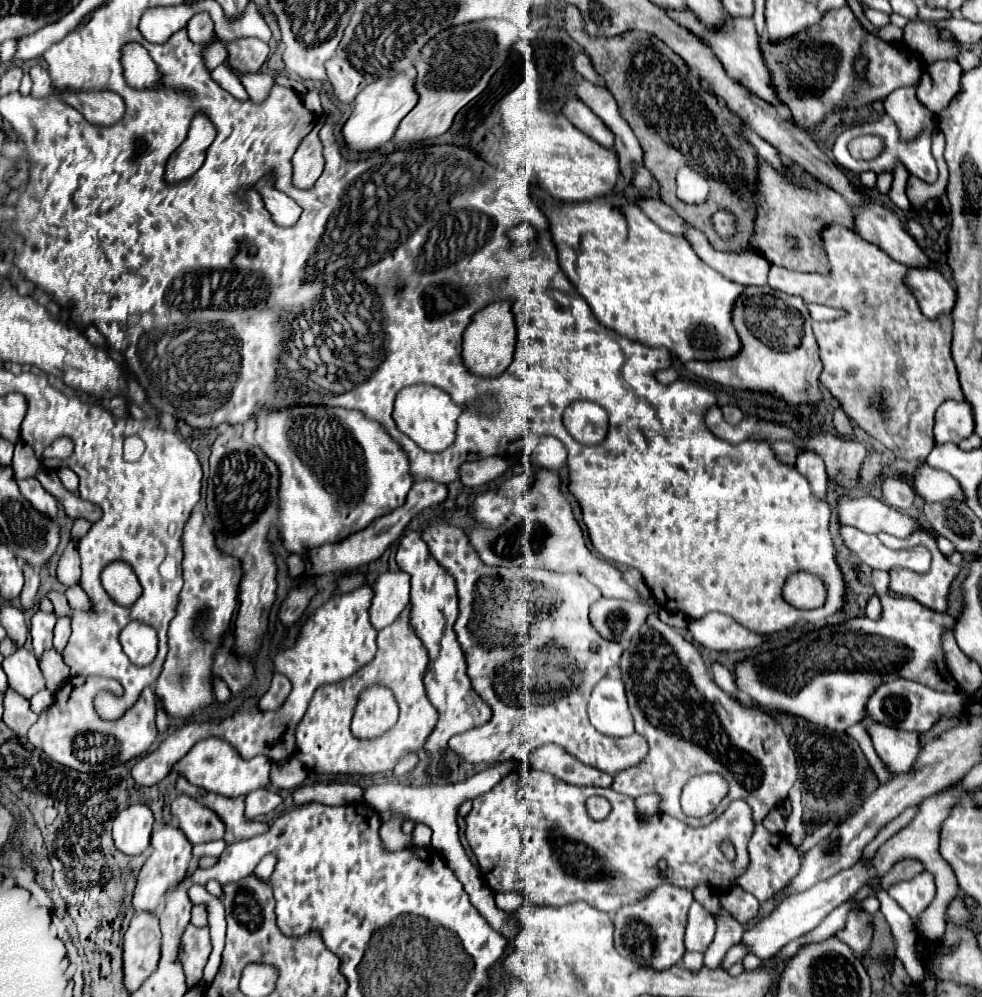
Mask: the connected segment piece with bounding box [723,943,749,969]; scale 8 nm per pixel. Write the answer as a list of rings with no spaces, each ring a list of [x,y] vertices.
[[[743,943],[733,945],[733,947],[725,953],[725,957],[723,957],[723,969],[729,969],[733,963],[741,961],[745,955],[749,955],[749,949],[747,949]]]

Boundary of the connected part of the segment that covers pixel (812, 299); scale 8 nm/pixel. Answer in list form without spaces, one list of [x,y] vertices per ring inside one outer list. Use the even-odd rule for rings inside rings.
[[[687,225],[687,239],[695,253],[713,269],[723,273],[727,279],[737,281],[741,285],[765,285],[767,273],[769,273],[769,287],[779,289],[787,295],[797,295],[805,303],[819,303],[829,307],[843,307],[849,311],[849,315],[827,321],[827,329],[813,329],[821,361],[823,361],[823,373],[821,373],[821,385],[835,395],[835,399],[841,403],[843,411],[849,419],[853,419],[865,433],[875,437],[879,443],[883,443],[887,449],[891,449],[897,457],[907,461],[925,461],[925,455],[931,453],[935,447],[933,439],[933,417],[937,407],[945,399],[963,399],[963,391],[959,387],[959,375],[951,357],[951,321],[949,317],[939,319],[927,319],[913,297],[913,293],[905,287],[905,275],[907,267],[893,261],[883,249],[877,245],[871,245],[863,237],[859,237],[853,231],[845,231],[845,227],[827,227],[823,231],[825,251],[829,255],[831,273],[829,275],[817,275],[817,273],[793,273],[783,271],[781,267],[771,267],[765,257],[745,251],[745,253],[723,253],[709,245],[707,237]],[[913,401],[913,415],[899,415],[905,413],[905,403]]]

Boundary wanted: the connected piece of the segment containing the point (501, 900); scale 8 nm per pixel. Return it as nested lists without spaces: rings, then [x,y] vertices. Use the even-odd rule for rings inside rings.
[[[497,893],[495,895],[495,903],[501,911],[517,911],[517,907],[521,905],[523,895],[521,893]]]

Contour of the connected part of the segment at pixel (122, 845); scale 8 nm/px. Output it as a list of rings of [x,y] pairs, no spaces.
[[[131,805],[112,821],[115,847],[127,855],[141,855],[149,847],[153,829],[153,813],[147,805]]]

